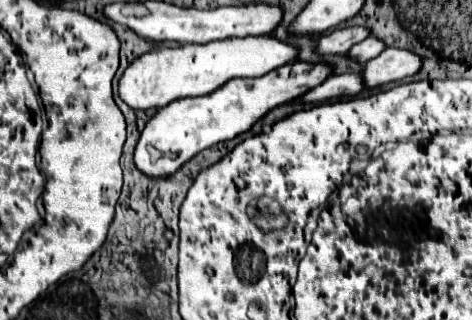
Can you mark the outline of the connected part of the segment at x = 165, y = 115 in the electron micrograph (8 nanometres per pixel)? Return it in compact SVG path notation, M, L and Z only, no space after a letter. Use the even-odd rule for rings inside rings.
M293 62L275 68L261 78L235 78L209 96L181 98L177 102L171 102L169 106L157 110L157 114L147 122L137 142L133 162L137 170L147 178L173 176L195 154L251 130L251 126L269 110L287 104L307 90L319 86L325 78L329 78L329 74L331 68L327 64Z

